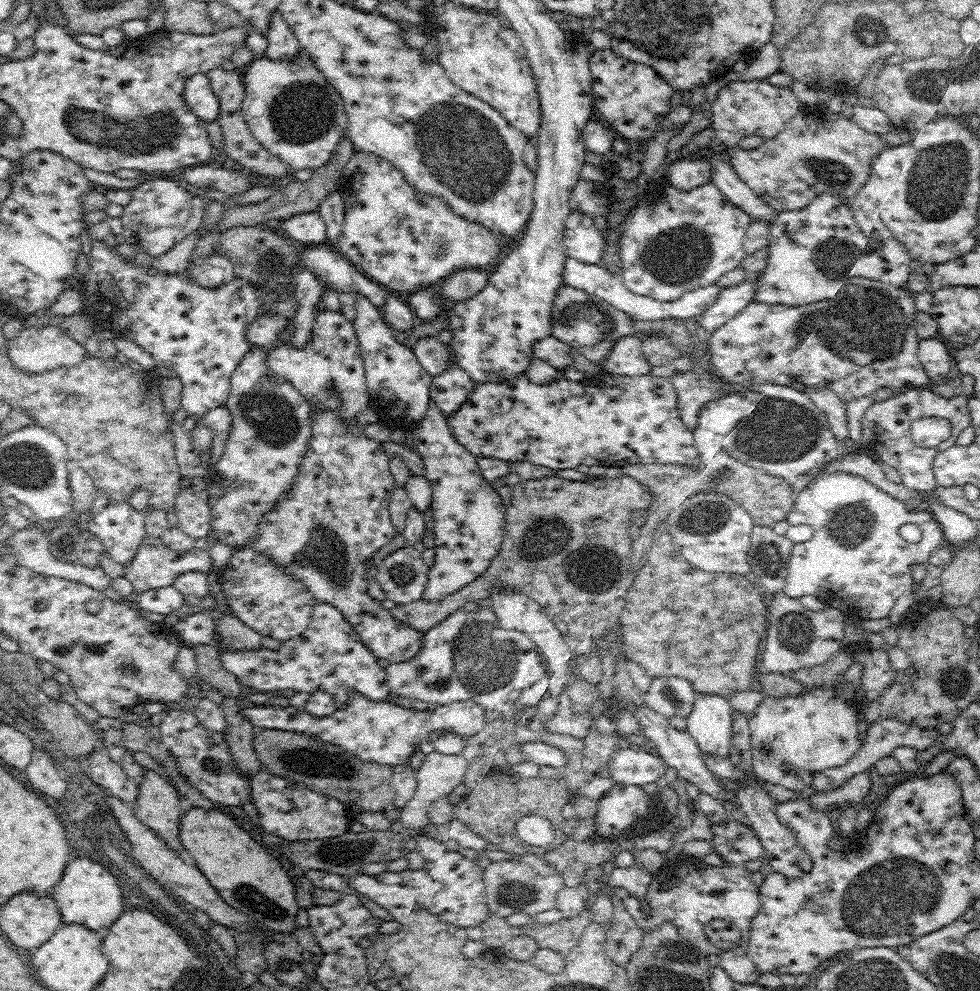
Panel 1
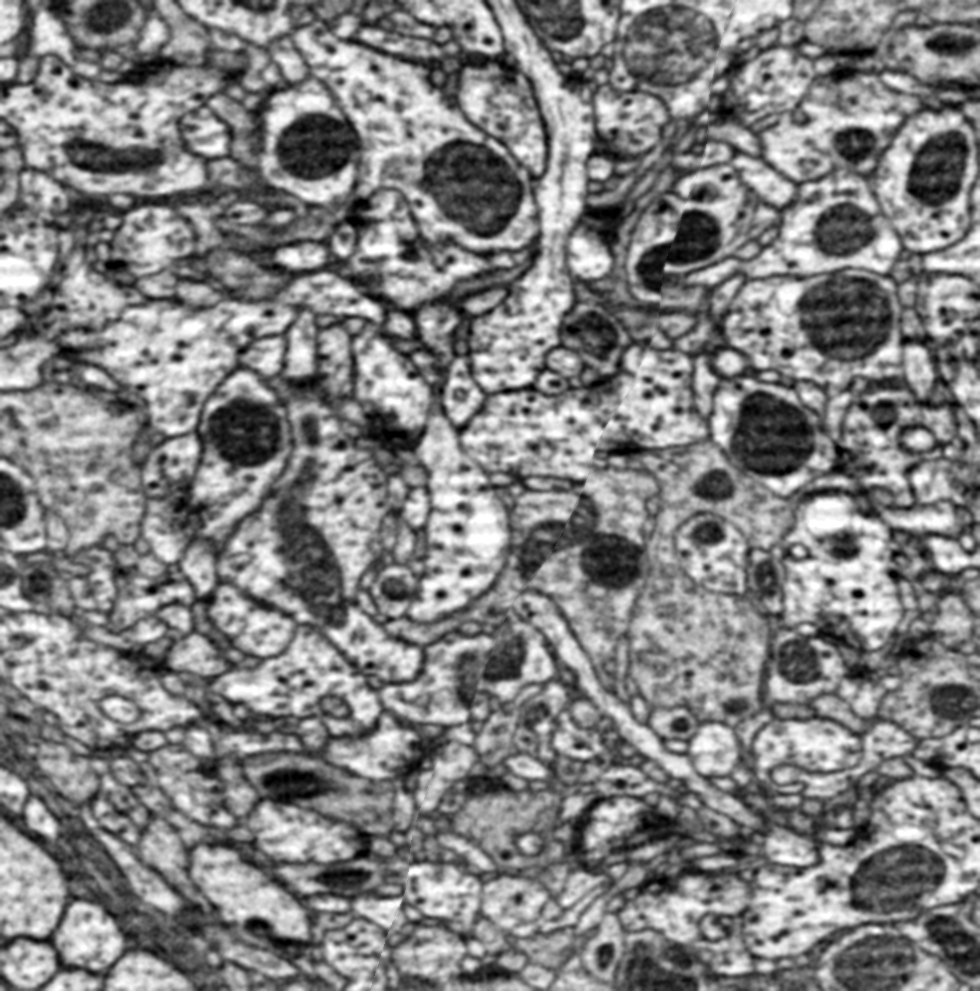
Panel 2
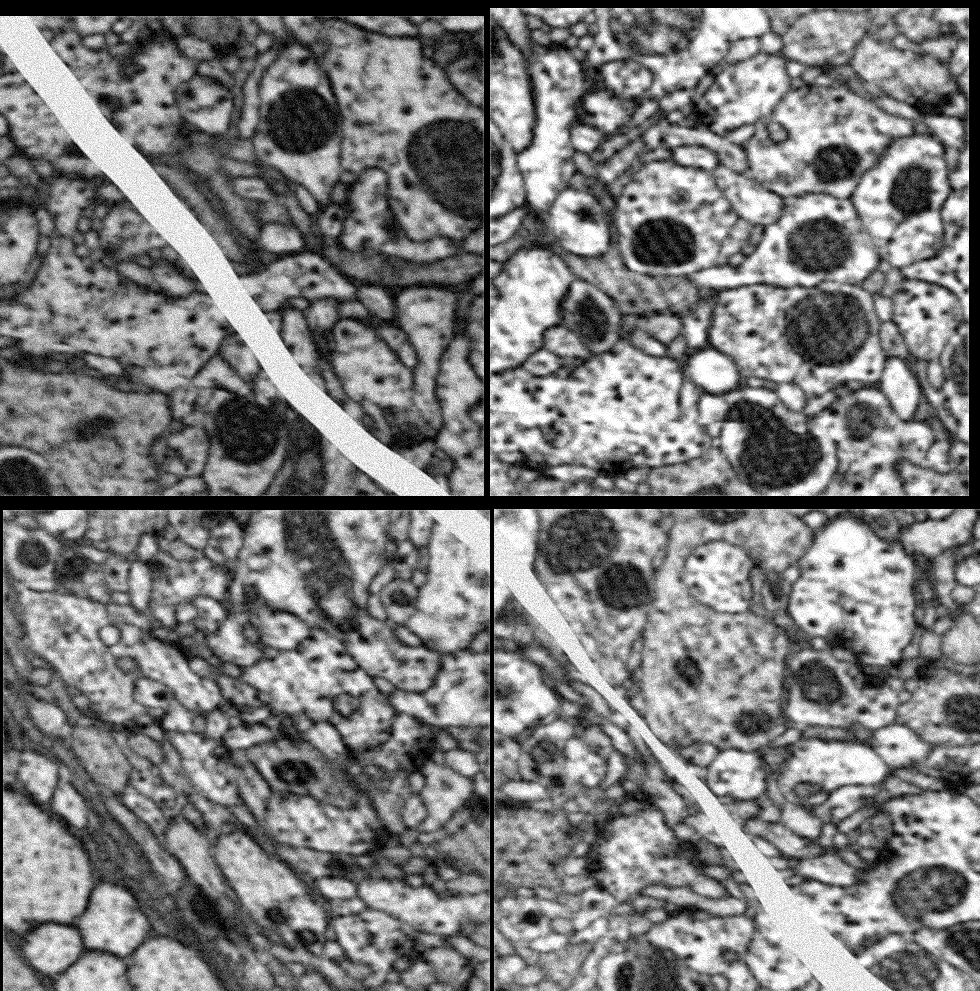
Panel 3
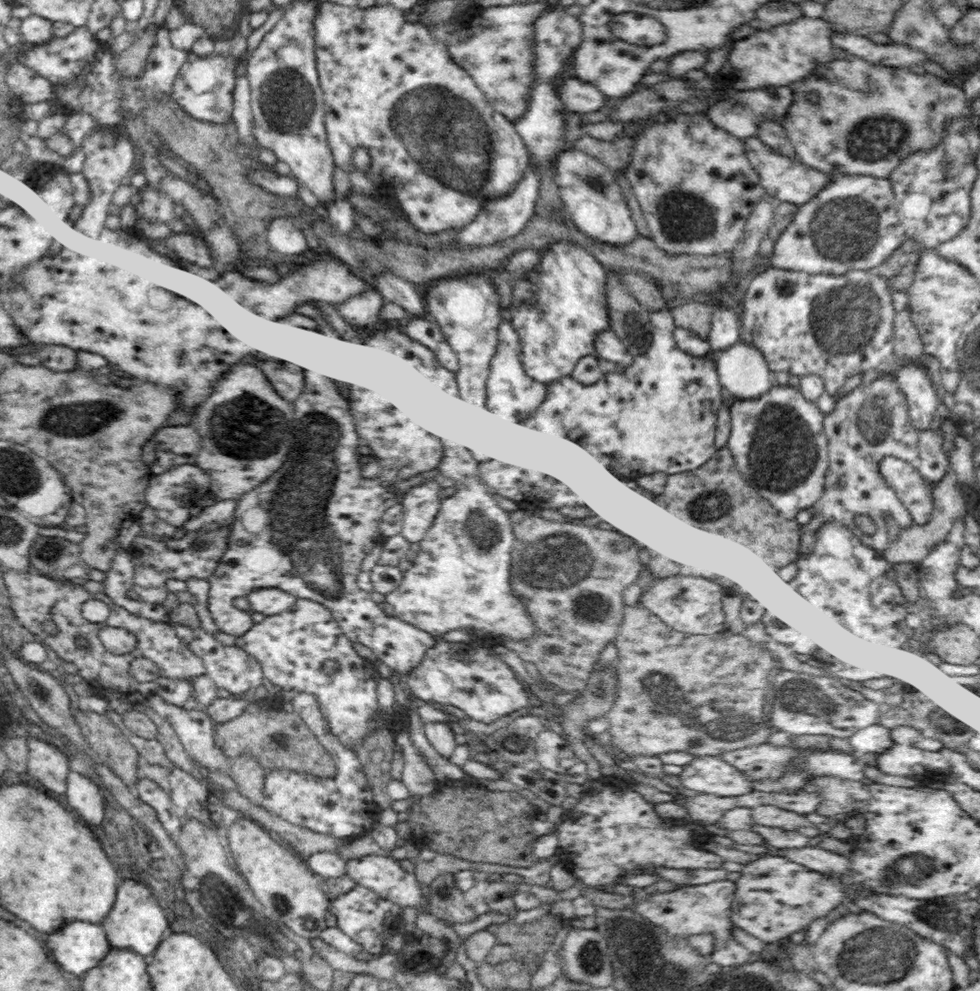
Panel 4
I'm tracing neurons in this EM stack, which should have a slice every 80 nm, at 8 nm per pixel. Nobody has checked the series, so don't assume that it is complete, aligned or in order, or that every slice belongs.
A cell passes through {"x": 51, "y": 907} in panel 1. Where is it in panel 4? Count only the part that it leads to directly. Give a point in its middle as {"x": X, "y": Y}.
{"x": 80, "y": 946}

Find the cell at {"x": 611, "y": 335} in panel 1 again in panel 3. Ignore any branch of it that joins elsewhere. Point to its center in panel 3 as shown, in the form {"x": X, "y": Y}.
{"x": 596, "y": 318}

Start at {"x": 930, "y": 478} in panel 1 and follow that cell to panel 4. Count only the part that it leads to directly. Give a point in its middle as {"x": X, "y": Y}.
{"x": 875, "y": 420}

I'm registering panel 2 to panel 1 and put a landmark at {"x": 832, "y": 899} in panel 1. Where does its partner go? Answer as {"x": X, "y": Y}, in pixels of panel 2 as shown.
{"x": 836, "y": 884}

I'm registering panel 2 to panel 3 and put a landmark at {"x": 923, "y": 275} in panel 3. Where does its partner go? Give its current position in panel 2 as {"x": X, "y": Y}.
{"x": 942, "y": 262}

